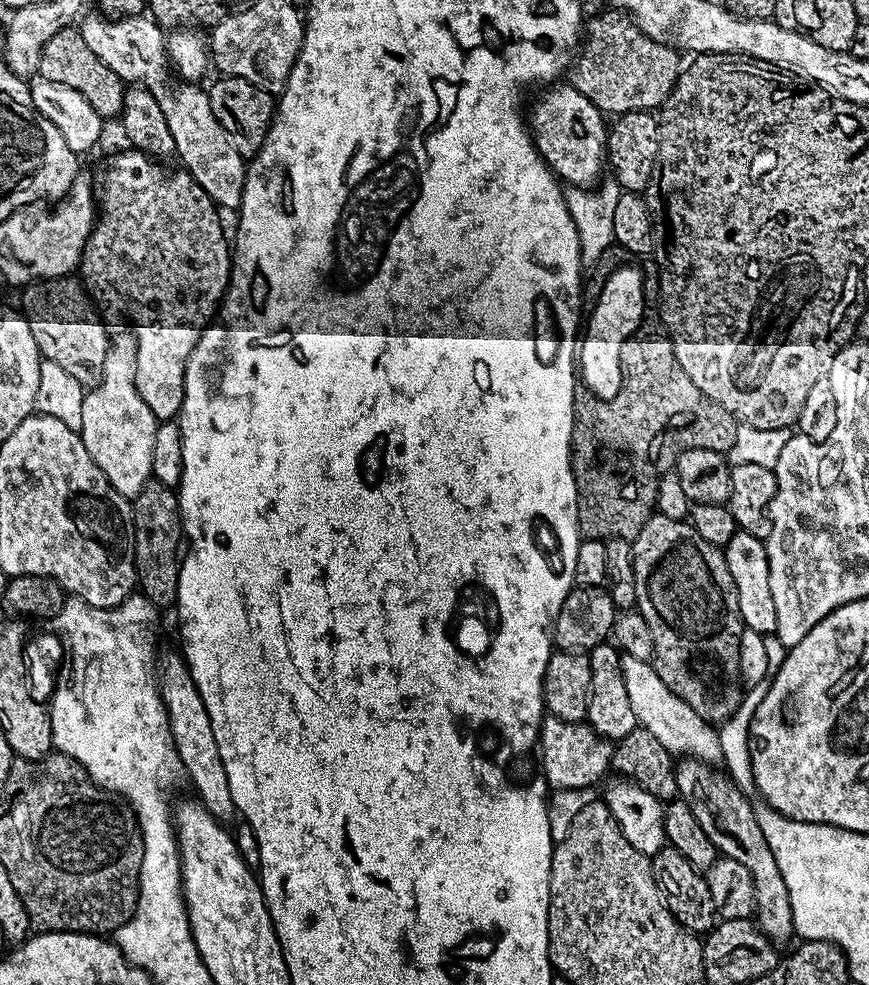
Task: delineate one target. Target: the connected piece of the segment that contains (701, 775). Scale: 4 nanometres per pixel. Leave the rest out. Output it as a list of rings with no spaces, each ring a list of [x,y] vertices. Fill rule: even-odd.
[[[681,759],[676,765],[677,793],[692,807],[694,818],[702,822],[702,830],[706,830],[710,842],[714,842],[717,853],[734,858],[734,862],[742,862],[742,866],[750,870],[756,895],[755,923],[773,944],[783,946],[788,939],[793,939],[796,927],[794,914],[790,910],[790,894],[786,890],[786,882],[782,882],[782,870],[778,870],[778,862],[774,862],[774,854],[770,854],[770,846],[762,835],[762,826],[758,826],[749,793],[743,792],[723,771],[716,770],[702,760]]]

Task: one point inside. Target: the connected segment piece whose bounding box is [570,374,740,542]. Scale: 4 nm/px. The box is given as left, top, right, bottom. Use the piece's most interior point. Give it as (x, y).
(623, 449)

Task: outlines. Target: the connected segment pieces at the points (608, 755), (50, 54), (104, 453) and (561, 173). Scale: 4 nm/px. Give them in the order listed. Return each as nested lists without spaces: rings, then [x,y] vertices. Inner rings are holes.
[[[545,715],[540,724],[538,764],[549,789],[578,790],[599,785],[599,780],[612,768],[613,751],[613,741],[599,736],[587,722],[562,722],[562,718]]]
[[[75,27],[64,28],[46,42],[46,46],[42,50],[39,75],[50,82],[70,86],[70,90],[78,90],[78,94],[82,94],[82,98],[86,98],[86,102],[103,118],[121,115],[124,106],[125,81],[120,80],[118,74],[114,74],[114,70],[110,70],[110,66],[106,66],[106,62],[102,62],[102,58],[98,58],[98,54],[94,54],[94,50],[90,50],[90,46],[86,46],[86,38],[82,38],[82,34]]]
[[[133,335],[120,336],[111,341],[106,362],[104,363],[104,373],[100,380],[91,385],[84,393],[82,402],[82,426],[79,434],[86,450],[90,450],[90,458],[106,474],[110,486],[118,490],[118,494],[134,498],[146,486],[146,482],[152,479],[152,455],[154,454],[154,434],[158,423],[156,415],[142,402],[142,394],[138,387],[138,357],[136,354],[136,340]]]
[[[567,82],[553,83],[544,90],[533,102],[532,116],[530,112],[526,120],[540,157],[565,185],[592,188],[601,179],[600,171],[606,168],[609,125],[605,113]]]

